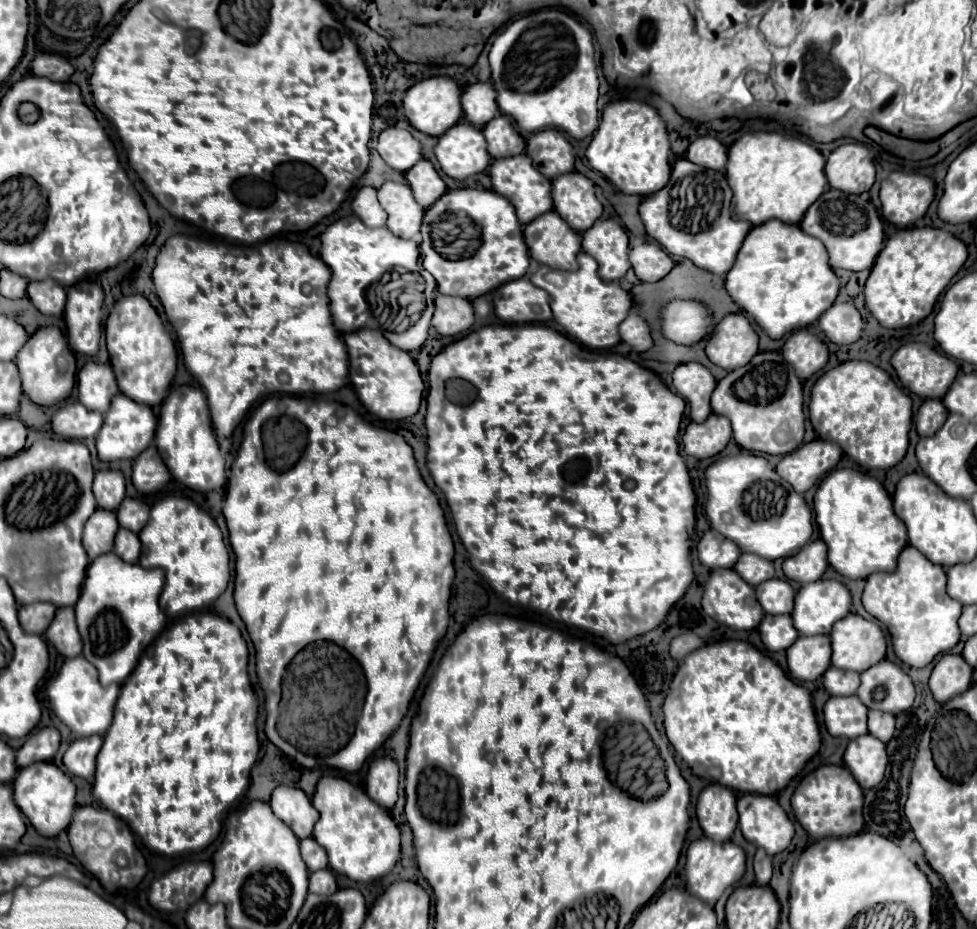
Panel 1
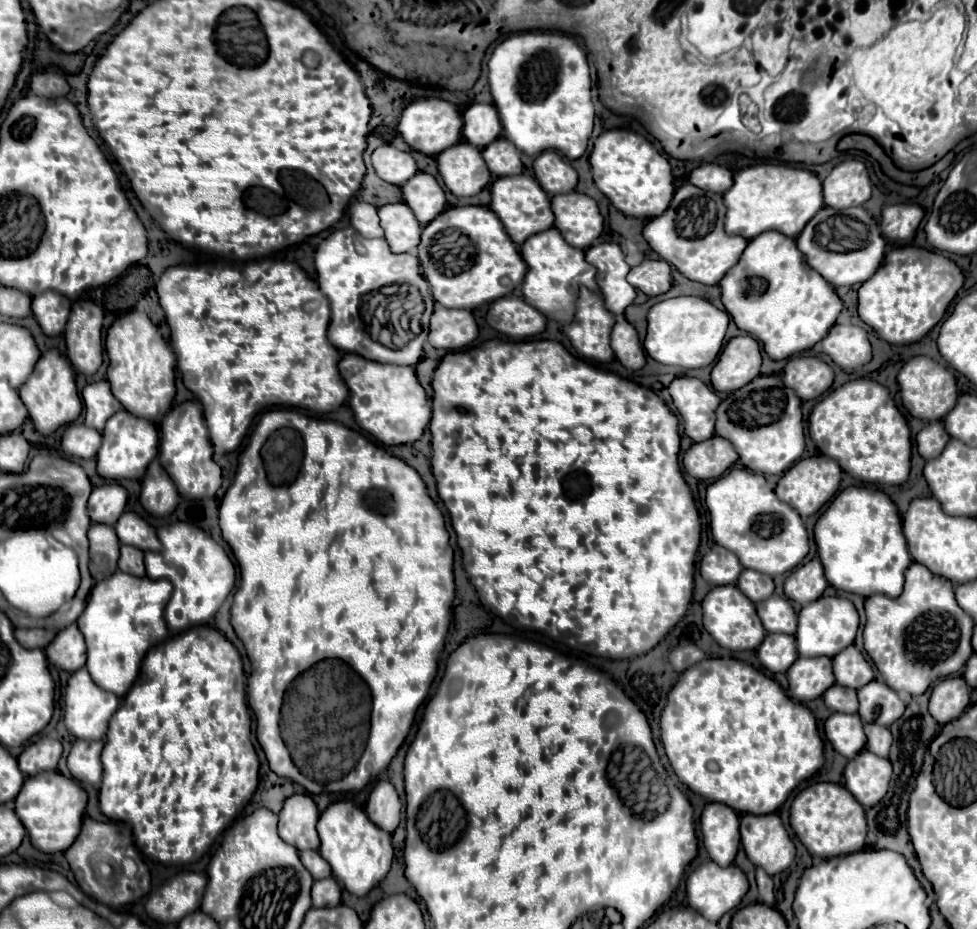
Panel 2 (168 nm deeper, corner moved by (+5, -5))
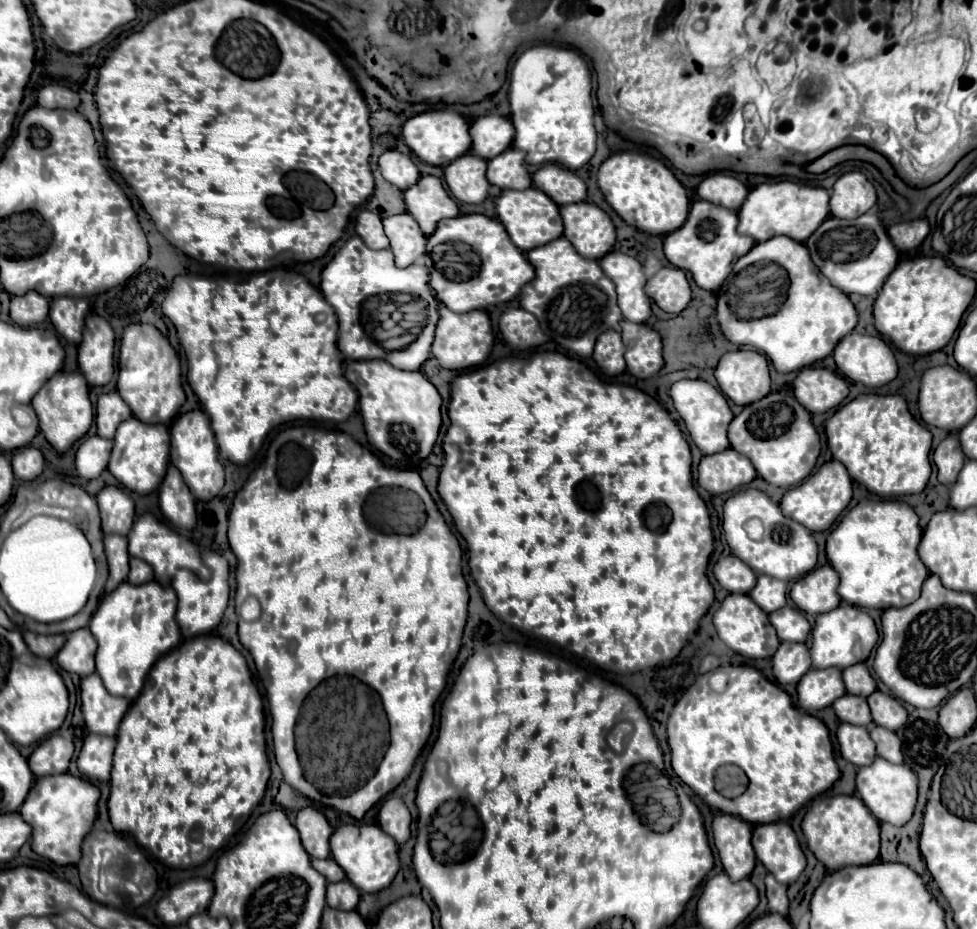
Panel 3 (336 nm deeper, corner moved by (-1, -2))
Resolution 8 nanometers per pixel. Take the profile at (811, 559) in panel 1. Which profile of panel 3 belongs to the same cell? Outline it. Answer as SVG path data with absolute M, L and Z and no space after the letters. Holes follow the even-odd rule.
M823 565L801 577L793 585L789 595L801 611L809 615L819 615L835 609L841 603L841 597L837 595L837 585L837 571L831 565Z

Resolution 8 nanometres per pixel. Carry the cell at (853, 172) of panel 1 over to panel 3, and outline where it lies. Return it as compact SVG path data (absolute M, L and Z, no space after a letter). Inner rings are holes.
M851 171L837 179L831 193L831 217L851 219L867 213L877 203L873 185L863 173Z

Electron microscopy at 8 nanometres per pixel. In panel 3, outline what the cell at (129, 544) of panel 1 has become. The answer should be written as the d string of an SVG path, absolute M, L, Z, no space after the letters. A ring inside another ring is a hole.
M131 559L129 565L131 565L131 571L129 571L127 581L129 581L131 585L143 585L143 583L147 583L147 581L153 579L153 569L151 569L145 561Z

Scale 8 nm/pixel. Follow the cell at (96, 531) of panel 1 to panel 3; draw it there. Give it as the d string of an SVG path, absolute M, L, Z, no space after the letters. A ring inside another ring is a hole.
M105 535L105 555L109 563L109 579L105 591L111 593L117 585L121 585L127 579L127 569L129 569L127 539L121 535Z

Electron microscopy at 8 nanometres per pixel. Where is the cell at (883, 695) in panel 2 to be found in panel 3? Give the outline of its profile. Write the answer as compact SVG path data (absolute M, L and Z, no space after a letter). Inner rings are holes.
M875 691L867 699L867 703L869 703L869 709L871 709L875 725L891 729L891 731L897 731L899 727L905 725L907 711L905 711L905 707L895 697L885 695L881 691Z

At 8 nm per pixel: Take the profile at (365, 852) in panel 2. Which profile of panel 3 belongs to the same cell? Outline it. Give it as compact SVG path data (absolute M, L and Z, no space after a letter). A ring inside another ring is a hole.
M343 825L331 835L331 857L345 871L347 879L365 893L377 893L391 885L399 871L397 845L377 825Z

